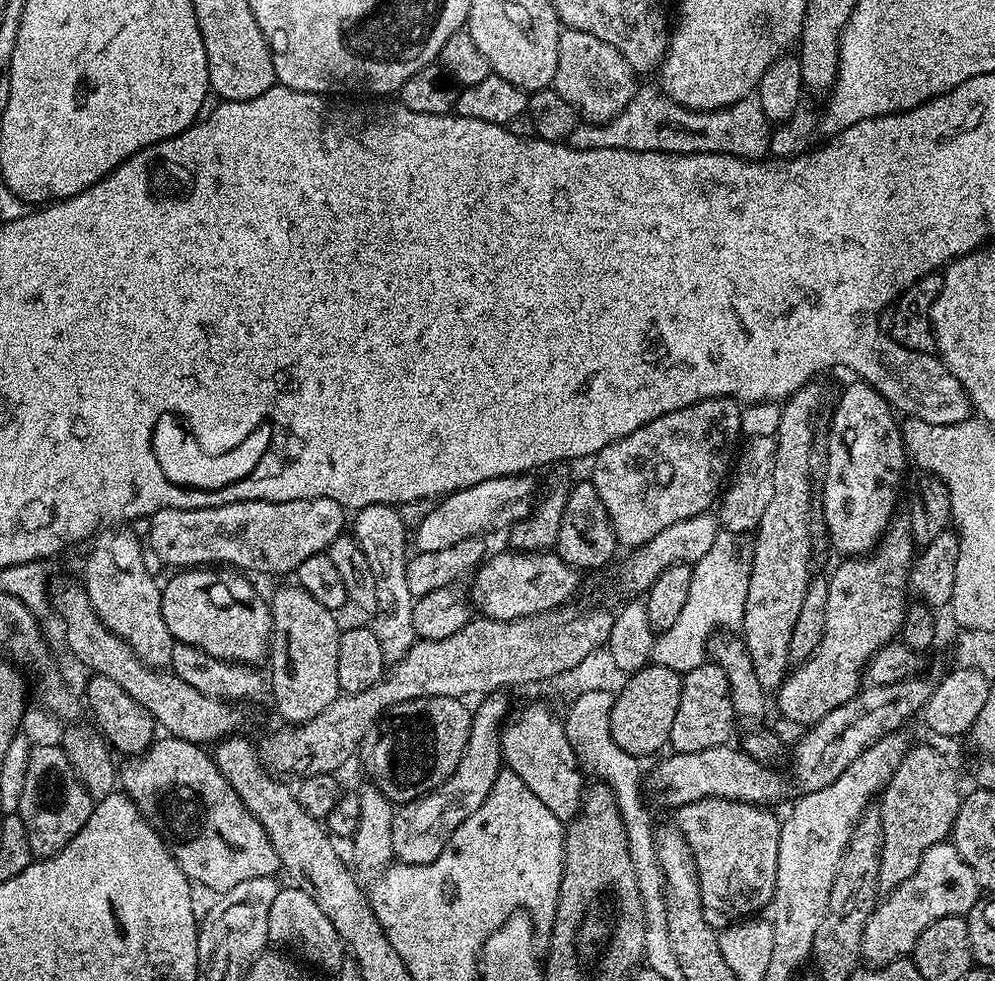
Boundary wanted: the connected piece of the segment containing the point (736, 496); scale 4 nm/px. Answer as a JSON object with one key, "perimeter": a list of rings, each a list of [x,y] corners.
{"perimeter":[[[769,433],[758,434],[746,440],[743,441],[744,446],[742,444],[739,447],[716,510],[719,525],[730,534],[753,531],[774,494],[773,470],[777,453],[775,437]]]}

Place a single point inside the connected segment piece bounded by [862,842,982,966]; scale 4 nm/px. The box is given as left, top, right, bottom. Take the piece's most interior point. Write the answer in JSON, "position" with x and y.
{"position":[943,885]}

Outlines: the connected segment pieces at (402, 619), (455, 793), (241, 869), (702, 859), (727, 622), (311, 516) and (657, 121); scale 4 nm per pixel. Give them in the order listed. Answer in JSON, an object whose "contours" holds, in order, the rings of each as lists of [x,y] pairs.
{"contours":[[[[375,504],[359,509],[356,521],[351,521],[350,532],[355,536],[366,562],[370,562],[370,574],[374,574],[374,590],[378,594],[378,606],[374,613],[374,631],[378,646],[382,646],[385,665],[397,664],[416,644],[414,630],[414,606],[416,597],[410,594],[406,582],[406,566],[410,559],[410,532],[404,527],[399,511],[390,504]]],[[[488,694],[475,705],[470,726],[470,738],[451,778],[432,792],[399,805],[392,818],[392,854],[401,864],[429,864],[442,854],[446,842],[486,802],[490,786],[502,771],[500,730],[509,715],[508,700],[504,694]]],[[[157,739],[151,748],[129,759],[125,763],[128,765],[119,769],[119,787],[134,802],[152,829],[162,837],[174,862],[178,862],[182,874],[186,874],[193,885],[201,884],[215,894],[223,894],[234,890],[234,886],[247,882],[249,878],[275,877],[281,871],[280,859],[278,854],[274,854],[274,846],[270,846],[266,830],[262,830],[258,818],[246,810],[234,786],[230,786],[230,782],[218,770],[215,759],[204,752],[207,751],[201,745],[185,740]]],[[[702,798],[698,802],[690,802],[686,806],[675,809],[674,827],[676,831],[681,832],[686,838],[688,848],[692,851],[692,859],[696,861],[696,877],[700,883],[700,905],[702,906],[702,914],[706,918],[706,922],[710,922],[710,926],[717,930],[729,928],[731,924],[738,924],[742,920],[755,917],[757,914],[769,907],[772,903],[772,895],[774,894],[774,882],[778,874],[778,838],[780,837],[781,821],[776,820],[775,811],[769,810],[767,807],[759,804],[747,804],[741,800],[719,800],[718,798]]],[[[717,535],[714,546],[706,550],[701,560],[692,565],[690,594],[686,594],[686,606],[678,613],[678,622],[665,632],[659,633],[652,647],[651,663],[670,666],[670,670],[681,674],[694,670],[706,662],[709,640],[718,630],[736,630],[744,623],[748,572],[736,553],[736,544],[731,535]]],[[[330,498],[290,502],[247,500],[213,508],[167,508],[147,517],[146,544],[154,550],[154,554],[158,554],[160,561],[172,570],[191,570],[197,566],[231,566],[248,574],[269,572],[272,576],[280,576],[283,572],[295,573],[298,565],[306,562],[310,554],[327,552],[334,538],[338,538],[345,531],[344,516],[345,508]]],[[[637,87],[636,96],[610,122],[590,124],[581,122],[566,141],[574,150],[638,150],[639,152],[669,152],[670,154],[698,154],[721,152],[743,160],[764,160],[772,128],[755,95],[742,98],[729,108],[713,112],[691,112],[664,95],[659,87]]]]}

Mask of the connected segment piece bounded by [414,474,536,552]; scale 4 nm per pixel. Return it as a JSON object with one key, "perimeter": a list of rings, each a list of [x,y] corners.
{"perimeter":[[[528,474],[519,476],[499,476],[486,482],[478,482],[478,486],[470,486],[466,490],[451,492],[443,497],[422,518],[420,525],[414,530],[414,548],[416,552],[433,552],[446,550],[446,546],[454,546],[454,542],[469,540],[484,532],[507,530],[519,520],[525,520],[532,514],[534,499],[532,491],[536,484]]]}

